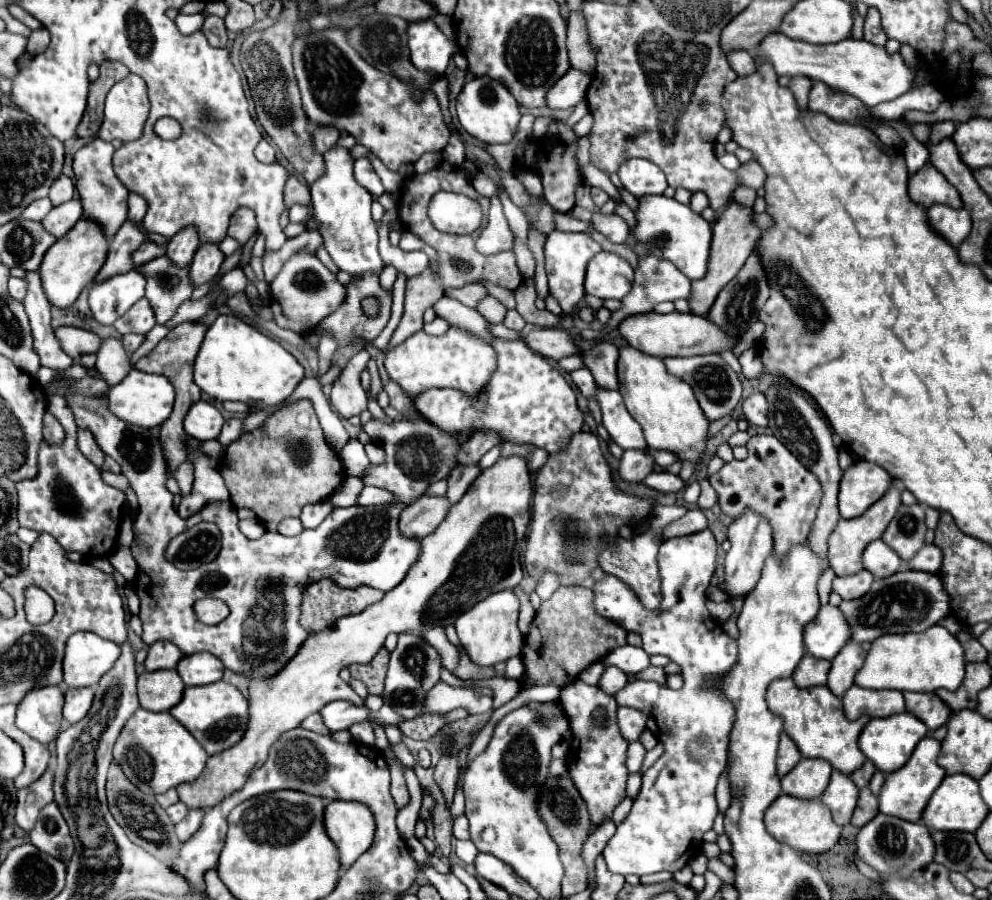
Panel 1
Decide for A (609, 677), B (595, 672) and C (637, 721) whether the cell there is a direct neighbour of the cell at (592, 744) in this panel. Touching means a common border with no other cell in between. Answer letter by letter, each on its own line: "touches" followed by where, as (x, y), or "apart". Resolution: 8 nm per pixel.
A: touches (604, 692)
B: touches (587, 683)
C: touches (618, 726)

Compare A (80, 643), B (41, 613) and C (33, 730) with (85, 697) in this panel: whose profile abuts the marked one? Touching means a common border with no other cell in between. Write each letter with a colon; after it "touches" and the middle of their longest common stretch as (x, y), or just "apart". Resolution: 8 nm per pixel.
A: touches (80, 687)
B: apart
C: touches (62, 708)

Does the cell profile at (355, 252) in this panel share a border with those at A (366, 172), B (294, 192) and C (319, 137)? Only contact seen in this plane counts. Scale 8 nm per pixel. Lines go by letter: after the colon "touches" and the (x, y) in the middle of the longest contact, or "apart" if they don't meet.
A: touches (359, 183)
B: touches (310, 196)
C: touches (328, 148)

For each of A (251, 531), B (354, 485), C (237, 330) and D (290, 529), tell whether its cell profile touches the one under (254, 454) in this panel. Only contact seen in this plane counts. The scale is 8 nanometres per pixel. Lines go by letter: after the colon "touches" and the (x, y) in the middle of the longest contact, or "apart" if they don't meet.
A: touches (261, 520)
B: touches (336, 488)
C: touches (279, 405)
D: touches (280, 520)

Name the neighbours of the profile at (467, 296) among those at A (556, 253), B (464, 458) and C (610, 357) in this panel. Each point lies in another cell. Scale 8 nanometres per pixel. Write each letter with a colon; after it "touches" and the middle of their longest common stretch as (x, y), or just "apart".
A: apart
B: apart
C: apart

